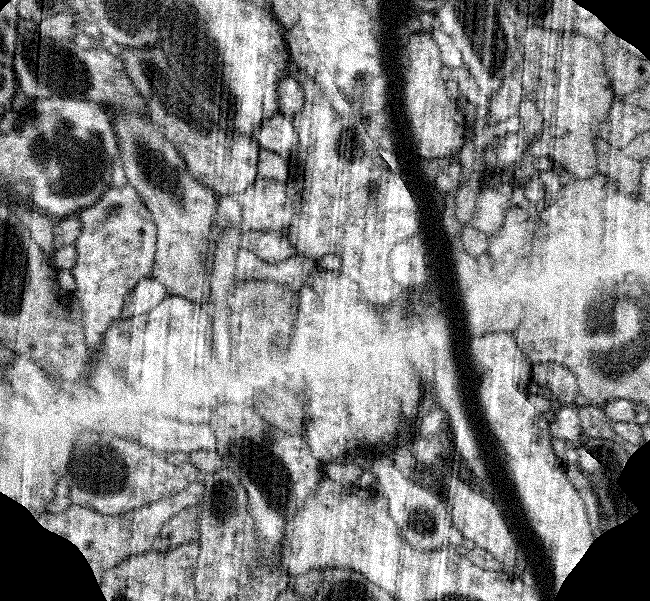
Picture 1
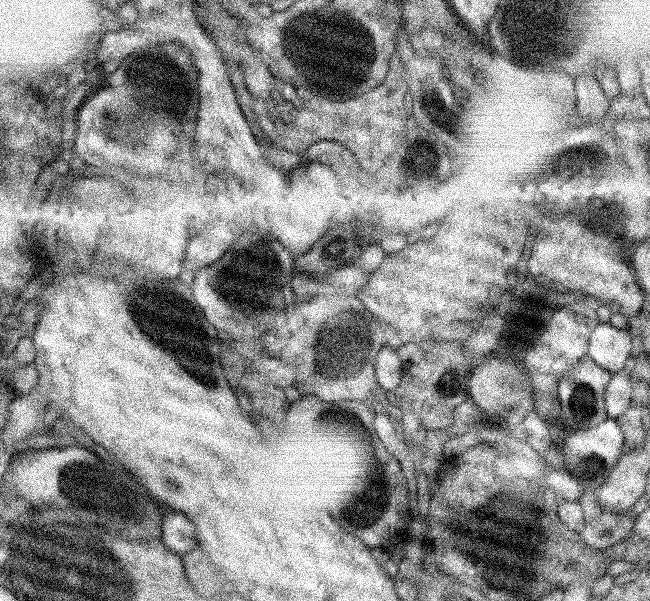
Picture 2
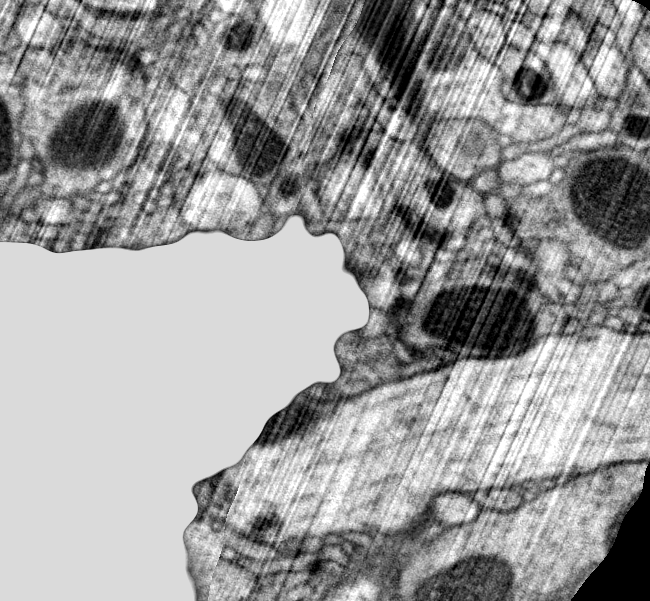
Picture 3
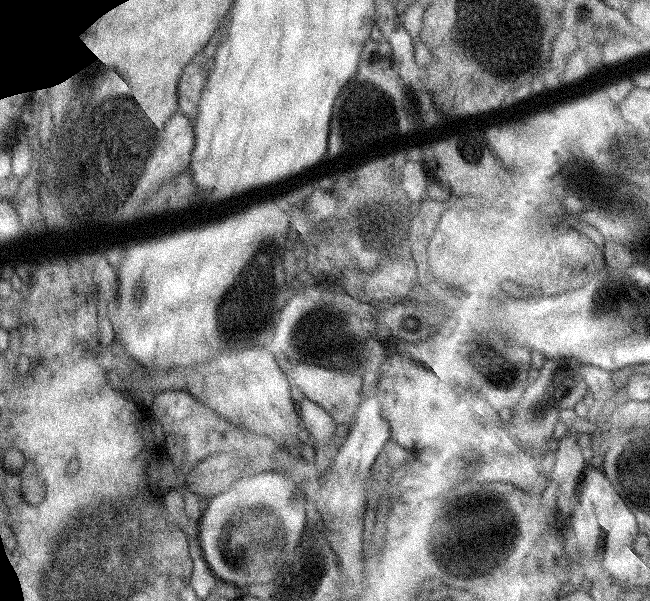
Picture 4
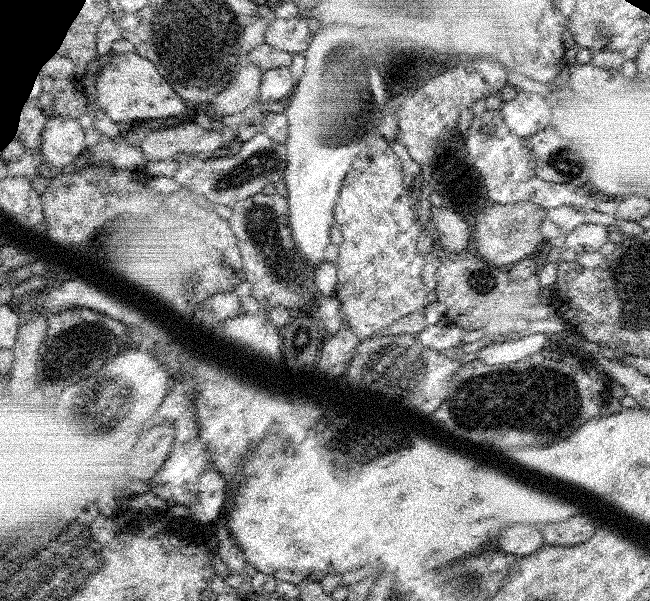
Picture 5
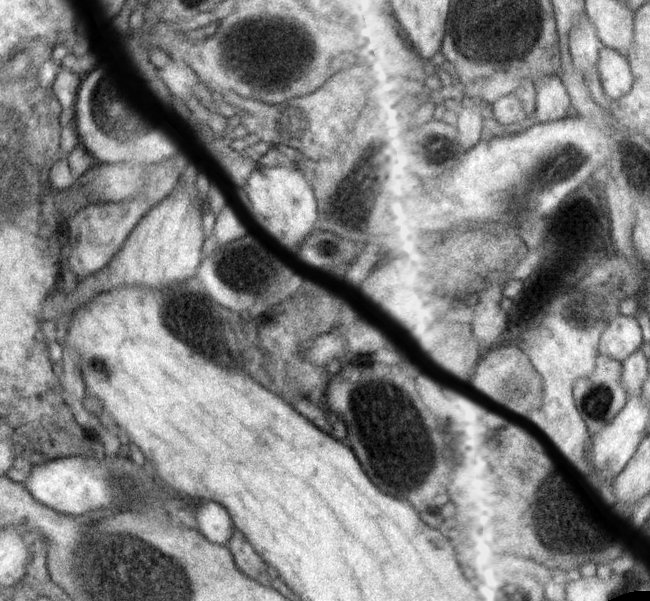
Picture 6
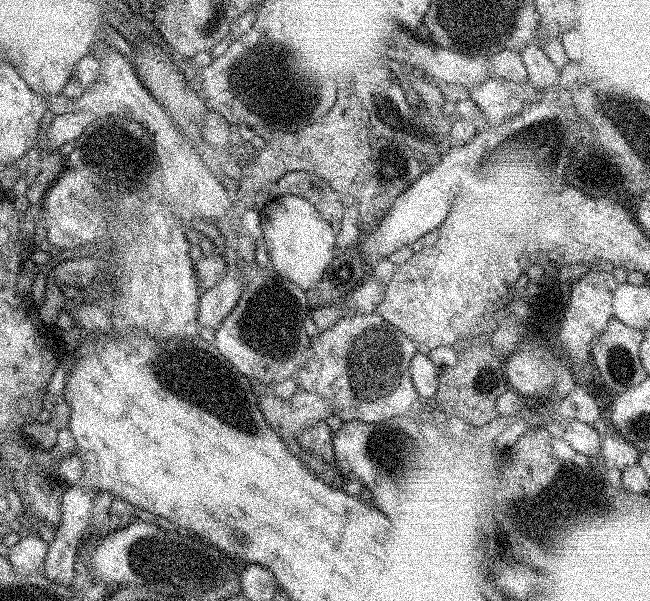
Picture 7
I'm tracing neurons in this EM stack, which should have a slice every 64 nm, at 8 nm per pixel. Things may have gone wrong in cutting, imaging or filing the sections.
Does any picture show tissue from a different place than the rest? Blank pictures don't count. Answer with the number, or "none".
1

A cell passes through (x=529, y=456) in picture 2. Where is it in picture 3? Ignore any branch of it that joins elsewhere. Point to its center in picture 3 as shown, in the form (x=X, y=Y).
(x=528, y=170)

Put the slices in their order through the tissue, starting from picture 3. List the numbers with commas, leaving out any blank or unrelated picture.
3, 6, 4, 5, 2, 7

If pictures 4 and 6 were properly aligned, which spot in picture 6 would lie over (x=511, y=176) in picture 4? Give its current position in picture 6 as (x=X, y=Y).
(x=478, y=355)

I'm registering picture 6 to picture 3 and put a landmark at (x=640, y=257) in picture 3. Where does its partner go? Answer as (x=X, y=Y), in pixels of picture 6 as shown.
(x=539, y=560)

